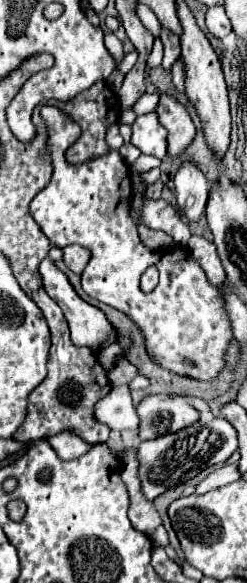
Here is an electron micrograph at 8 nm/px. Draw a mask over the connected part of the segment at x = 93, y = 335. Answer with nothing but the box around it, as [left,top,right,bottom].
[39,258,117,352]

